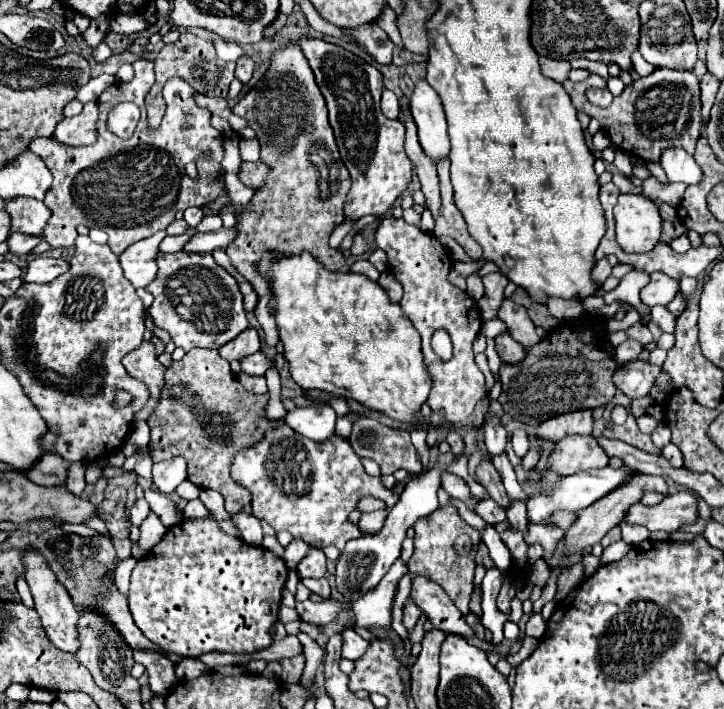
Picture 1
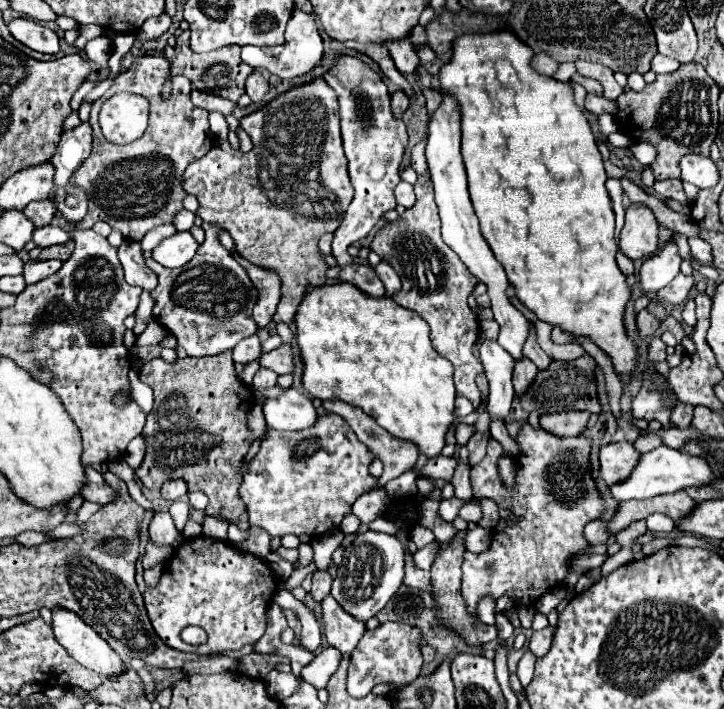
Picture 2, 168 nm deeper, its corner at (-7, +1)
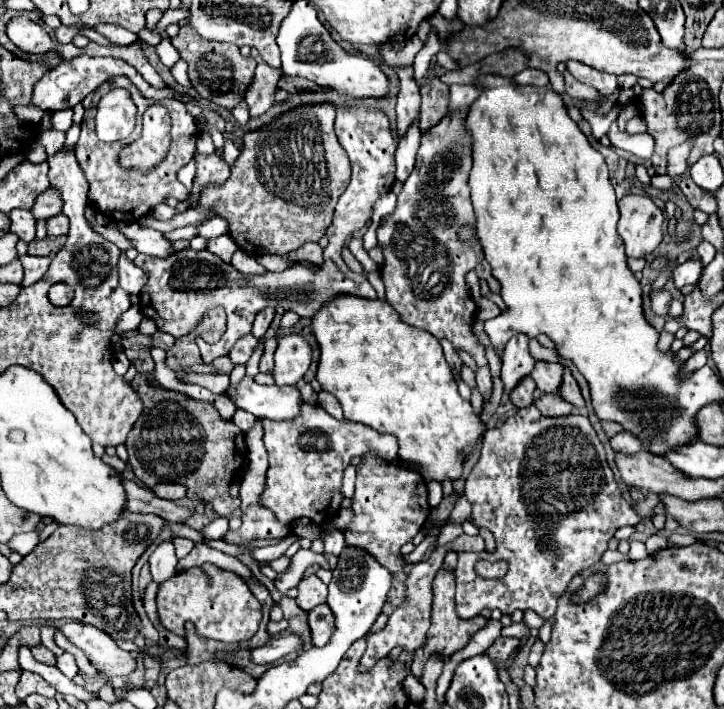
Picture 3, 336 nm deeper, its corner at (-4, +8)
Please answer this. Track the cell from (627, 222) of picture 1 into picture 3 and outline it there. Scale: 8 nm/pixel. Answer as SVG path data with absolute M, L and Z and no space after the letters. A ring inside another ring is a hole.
M624 195L618 201L620 209L620 237L626 245L628 257L646 257L662 241L664 213L652 203L650 197Z

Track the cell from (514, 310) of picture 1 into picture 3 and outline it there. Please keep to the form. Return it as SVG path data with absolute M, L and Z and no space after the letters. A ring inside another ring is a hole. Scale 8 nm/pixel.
M536 361L532 371L536 387L544 393L556 393L556 387L560 387L560 375L562 375L562 365L548 361Z

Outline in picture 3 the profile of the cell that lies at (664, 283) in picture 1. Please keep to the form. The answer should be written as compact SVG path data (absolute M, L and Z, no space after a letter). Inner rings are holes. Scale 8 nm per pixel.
M688 259L686 263L680 263L674 267L672 271L672 279L676 283L678 289L682 289L684 285L696 285L702 273L702 263L696 259Z

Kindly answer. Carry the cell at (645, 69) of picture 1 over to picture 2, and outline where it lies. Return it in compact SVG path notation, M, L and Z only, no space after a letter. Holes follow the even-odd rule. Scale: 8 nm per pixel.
M657 54L657 56L653 58L651 70L653 70L655 74L667 74L667 72L673 72L675 68L679 68L679 66L681 66L681 64L679 64L677 60L671 60L671 58L665 58L665 56Z

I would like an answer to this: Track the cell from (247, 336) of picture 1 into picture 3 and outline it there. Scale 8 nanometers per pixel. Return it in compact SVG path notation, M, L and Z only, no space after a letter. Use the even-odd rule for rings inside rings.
M244 335L244 337L240 337L238 341L236 341L236 345L232 347L232 351L230 351L230 359L232 359L232 363L236 365L236 363L242 363L242 365L246 365L246 361L250 359L250 355L252 355L252 351L256 349L256 345L258 345L258 339L254 337L254 335Z

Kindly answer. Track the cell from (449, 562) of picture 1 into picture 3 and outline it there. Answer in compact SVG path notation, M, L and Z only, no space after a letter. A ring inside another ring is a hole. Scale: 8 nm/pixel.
M438 569L436 579L432 583L432 625L428 629L428 637L424 647L420 647L420 651L414 653L414 663L412 663L412 673L416 677L420 677L420 671L424 667L424 659L428 659L428 655L432 655L432 651L440 651L442 655L450 655L456 653L460 649L464 649L470 641L470 637L480 631L486 625L484 617L474 617L474 619L460 619L454 607L454 571L450 569Z

